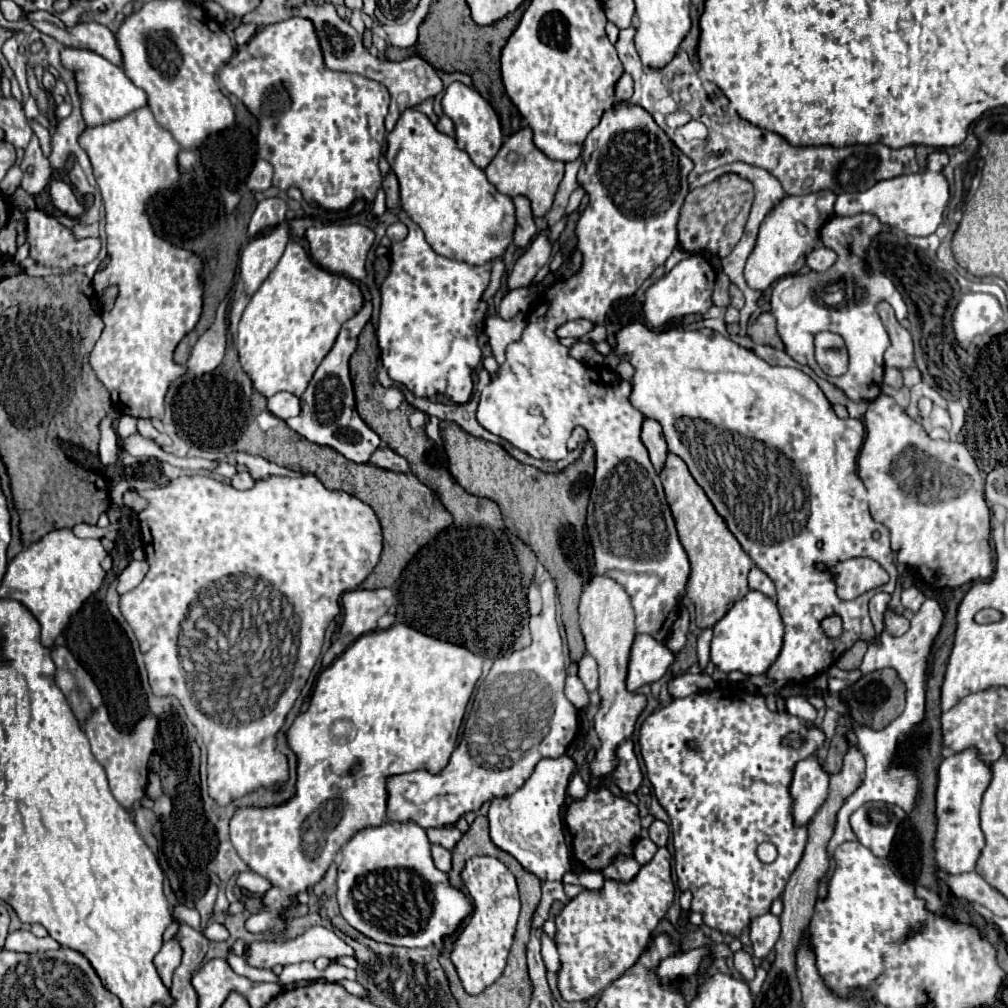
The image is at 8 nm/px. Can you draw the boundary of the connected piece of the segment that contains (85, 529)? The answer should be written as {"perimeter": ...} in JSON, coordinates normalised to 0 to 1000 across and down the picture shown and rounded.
{"perimeter":[[[79,519],[71,525],[71,529],[79,535],[85,535],[85,533],[93,533],[93,535],[101,535],[103,533],[103,525],[97,525],[97,523],[91,523],[91,521],[85,521],[85,519]]]}

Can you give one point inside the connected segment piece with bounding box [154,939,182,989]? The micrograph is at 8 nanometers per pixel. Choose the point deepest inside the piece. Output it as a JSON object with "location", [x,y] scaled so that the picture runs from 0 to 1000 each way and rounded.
{"location":[167,950]}

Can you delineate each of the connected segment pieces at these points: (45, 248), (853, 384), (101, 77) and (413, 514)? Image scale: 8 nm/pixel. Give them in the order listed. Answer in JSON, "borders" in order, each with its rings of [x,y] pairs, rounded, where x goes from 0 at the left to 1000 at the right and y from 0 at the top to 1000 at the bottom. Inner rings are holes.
{"borders":[[[[26,209],[28,215],[28,241],[30,241],[30,253],[32,257],[36,257],[36,261],[46,263],[46,265],[75,265],[75,263],[85,263],[89,261],[97,249],[99,249],[99,237],[97,235],[89,235],[89,237],[75,237],[69,227],[62,225],[60,221],[56,221],[54,215],[48,215],[44,209]]],[[[853,211],[847,215],[827,213],[813,229],[817,243],[825,245],[831,251],[831,259],[817,271],[804,269],[802,273],[782,273],[776,275],[766,289],[766,313],[772,318],[772,330],[780,342],[780,350],[796,360],[806,364],[808,369],[837,388],[845,398],[867,398],[873,392],[875,372],[877,372],[877,348],[883,340],[877,322],[869,311],[871,299],[881,299],[883,303],[897,303],[893,289],[887,281],[873,271],[861,271],[853,255],[859,255],[863,237],[873,229],[883,225],[875,223],[867,213]],[[812,328],[833,330],[839,338],[843,364],[837,374],[823,374],[813,366],[808,354],[808,332]]],[[[65,47],[62,51],[62,63],[63,63],[63,66],[67,66],[75,72],[77,92],[79,92],[79,98],[81,98],[81,114],[83,114],[83,120],[85,120],[87,126],[97,126],[99,122],[109,122],[109,120],[121,118],[123,114],[131,112],[133,108],[147,104],[143,90],[139,90],[123,74],[123,68],[119,68],[117,64],[105,61],[103,57],[99,57],[91,51]]],[[[246,416],[246,432],[242,432],[242,439],[238,439],[238,447],[258,451],[262,455],[272,455],[274,461],[286,463],[290,467],[310,469],[321,479],[323,485],[337,485],[341,489],[347,489],[371,505],[371,509],[377,515],[383,539],[377,559],[359,578],[359,584],[389,582],[395,576],[403,559],[411,553],[411,549],[417,543],[421,543],[427,535],[431,535],[438,525],[448,521],[448,511],[440,505],[435,491],[421,479],[417,479],[411,469],[391,469],[381,467],[369,459],[363,461],[349,459],[329,443],[319,443],[304,438],[302,434],[286,426],[282,418],[278,418],[278,424],[260,428],[252,420],[252,416]],[[276,443],[282,443],[282,447],[276,447]]]]}

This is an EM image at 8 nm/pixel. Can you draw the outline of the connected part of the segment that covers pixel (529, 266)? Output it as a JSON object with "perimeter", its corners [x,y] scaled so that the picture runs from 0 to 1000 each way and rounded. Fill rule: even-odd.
{"perimeter":[[[544,229],[534,231],[534,235],[526,241],[526,245],[520,249],[520,253],[512,259],[506,275],[504,275],[504,283],[502,283],[502,291],[514,285],[524,285],[532,271],[538,267],[538,263],[544,261],[546,257],[546,249],[548,249],[548,241],[544,239]]]}

